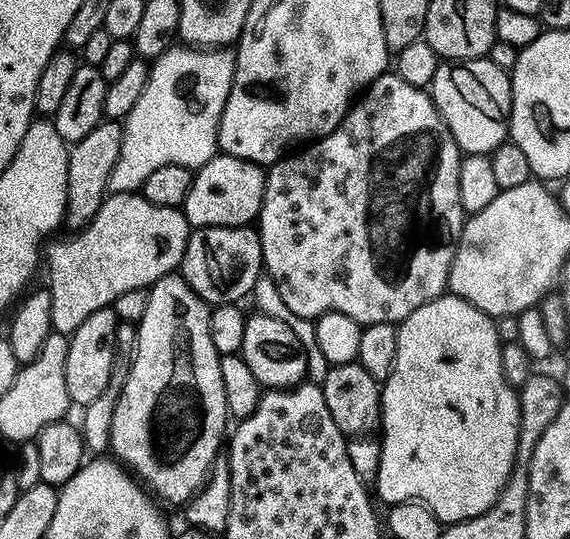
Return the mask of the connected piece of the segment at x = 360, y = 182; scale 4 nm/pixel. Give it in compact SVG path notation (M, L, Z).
M385 72L376 77L349 106L348 113L334 128L334 132L330 132L325 138L315 139L295 152L285 153L277 162L267 167L258 229L264 270L278 288L282 304L286 304L286 308L290 308L290 312L294 312L294 316L299 318L315 320L333 310L342 312L359 324L369 326L379 322L399 324L410 316L410 312L422 308L422 304L441 297L448 290L452 257L456 255L456 240L460 237L466 221L458 196L458 168L461 157L462 152L450 128L446 128L427 89L406 84L406 80L402 80L395 72Z

